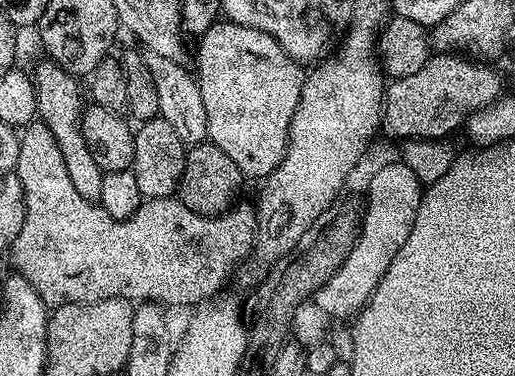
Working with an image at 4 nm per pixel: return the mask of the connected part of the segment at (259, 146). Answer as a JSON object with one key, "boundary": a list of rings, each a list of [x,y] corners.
{"boundary":[[[223,19],[197,41],[196,79],[204,101],[208,140],[236,162],[243,177],[270,176],[286,157],[292,122],[307,73],[264,30]]]}

